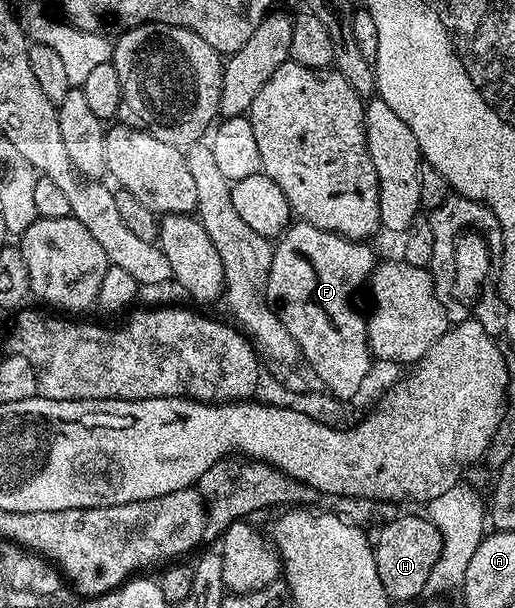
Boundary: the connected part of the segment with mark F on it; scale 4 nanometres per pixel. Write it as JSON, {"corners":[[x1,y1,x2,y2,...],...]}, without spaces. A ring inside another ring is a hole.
{"corners":[[295,222,278,237,271,253,271,269,267,279,266,299,273,305,280,322,293,334,299,347,299,355,315,371,322,387,340,402,351,400,363,388,371,372,373,357,367,344,367,322,364,313,355,309,351,299,359,287,368,283,375,270,377,257,370,243,361,240,347,240,329,230,321,230,312,224]]}

